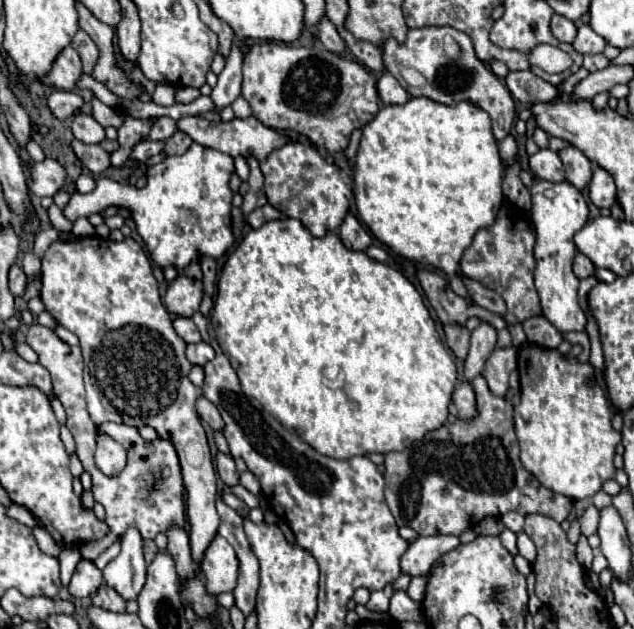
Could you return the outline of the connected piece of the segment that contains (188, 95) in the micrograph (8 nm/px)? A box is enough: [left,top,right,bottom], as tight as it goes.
[175,87,201,103]

